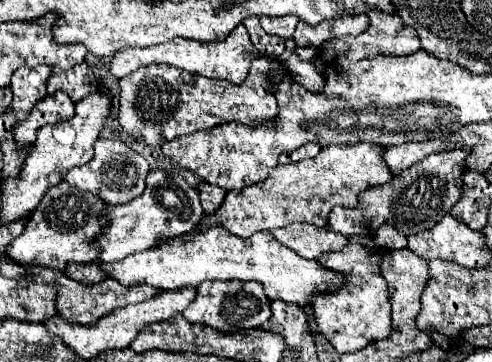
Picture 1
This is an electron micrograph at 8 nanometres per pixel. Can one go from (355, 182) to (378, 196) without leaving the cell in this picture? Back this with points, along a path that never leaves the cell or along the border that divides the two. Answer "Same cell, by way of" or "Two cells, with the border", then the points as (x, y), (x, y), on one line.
Two cells, with the border (327, 227), (328, 215), (335, 206), (357, 207), (357, 198), (362, 191), (378, 185), (385, 185), (395, 176)

